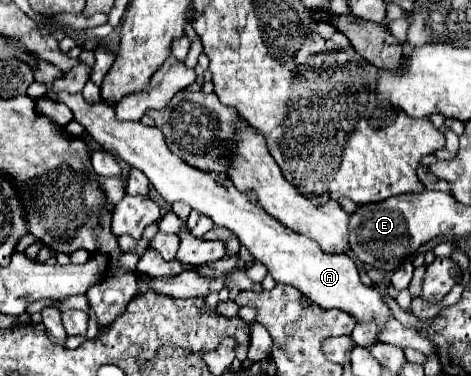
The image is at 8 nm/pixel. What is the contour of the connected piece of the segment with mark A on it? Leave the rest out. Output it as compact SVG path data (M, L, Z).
M37 60L37 66L33 68L33 78L35 82L47 86L47 96L51 100L63 102L69 106L69 110L73 112L73 120L79 122L85 128L85 132L95 142L101 144L103 150L115 154L117 158L127 162L131 168L141 170L149 178L153 188L169 204L185 202L199 214L209 216L217 226L225 226L231 232L235 232L241 244L255 256L255 260L261 260L267 266L275 282L295 286L319 306L325 306L327 310L329 308L345 310L351 316L355 316L355 320L359 322L375 318L379 324L379 330L383 330L391 312L383 304L381 292L377 288L361 284L357 266L351 256L327 254L317 246L315 240L289 230L287 226L277 222L273 216L263 212L253 192L239 192L227 174L203 172L189 166L167 148L161 130L157 130L155 126L149 128L149 126L143 126L141 122L121 122L115 118L113 106L107 106L105 102L91 104L83 98L83 94L69 94L69 92L53 94L53 82L55 78L63 78L63 72L57 66L51 66L51 62Z

